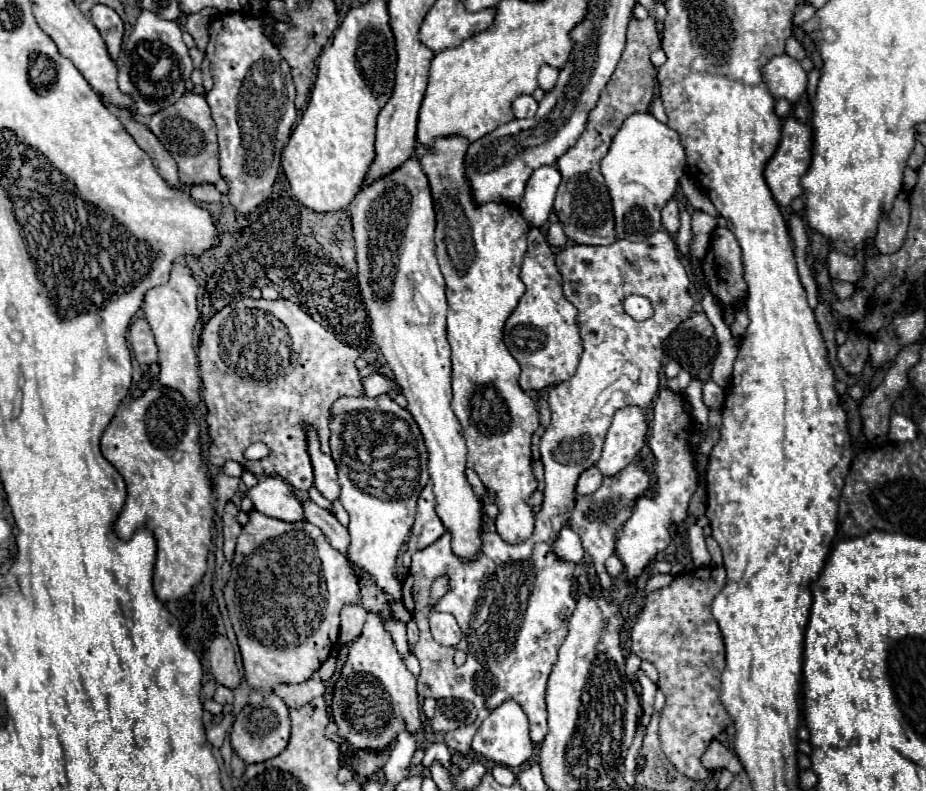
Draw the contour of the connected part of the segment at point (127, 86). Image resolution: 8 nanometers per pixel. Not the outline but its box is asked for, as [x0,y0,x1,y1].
[118,9,192,117]

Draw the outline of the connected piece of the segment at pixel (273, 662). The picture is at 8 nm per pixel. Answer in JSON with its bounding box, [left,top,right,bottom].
[224,509,360,691]

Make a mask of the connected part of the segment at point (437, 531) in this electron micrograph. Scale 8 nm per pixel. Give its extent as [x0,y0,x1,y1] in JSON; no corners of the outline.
[404,483,446,567]

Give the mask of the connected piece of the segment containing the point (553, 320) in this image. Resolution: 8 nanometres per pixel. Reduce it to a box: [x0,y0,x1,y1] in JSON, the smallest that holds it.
[504,227,582,391]

